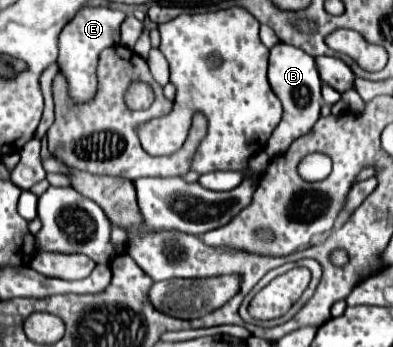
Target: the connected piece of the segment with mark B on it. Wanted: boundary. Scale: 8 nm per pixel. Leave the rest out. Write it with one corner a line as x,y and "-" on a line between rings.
276,43
270,49
270,67
268,67
268,81
272,91
276,93
276,97
280,99
284,113
282,113
282,121
278,123
278,127
274,129
272,137
268,139
266,145
266,153
270,157
278,157
282,153
286,153
286,149
302,135
310,133
312,125
320,119
320,107
322,107
322,95
320,95
320,75
316,69
316,61
314,57
310,57
308,53
304,53
298,47
286,45
286,43

